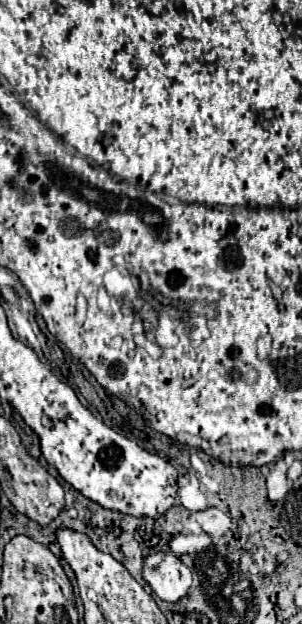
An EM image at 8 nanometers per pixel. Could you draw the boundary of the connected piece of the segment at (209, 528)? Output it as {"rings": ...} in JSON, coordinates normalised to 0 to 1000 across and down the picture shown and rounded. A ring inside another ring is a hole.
{"rings":[[[689,814],[689,817],[669,817],[669,821],[642,821],[629,830],[649,833],[669,843],[669,849],[682,856],[695,856],[702,862],[748,856],[762,849],[762,840],[768,840],[762,827],[742,824],[722,814]]]}

